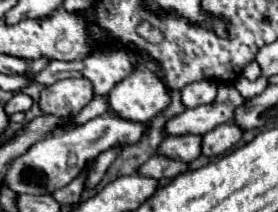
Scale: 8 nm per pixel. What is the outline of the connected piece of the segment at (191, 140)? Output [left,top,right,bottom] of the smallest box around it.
[156,134,200,162]

